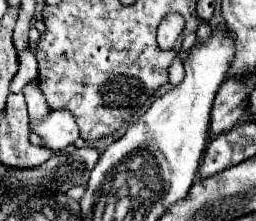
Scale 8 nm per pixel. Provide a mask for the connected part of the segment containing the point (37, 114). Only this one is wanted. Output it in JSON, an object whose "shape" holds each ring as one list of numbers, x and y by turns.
{"shape":[[26,84,22,92,25,95,30,122,42,120,52,111,38,86]]}

